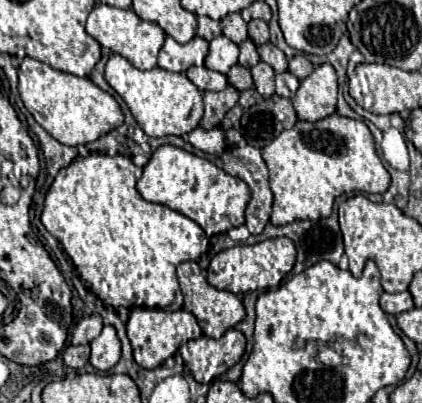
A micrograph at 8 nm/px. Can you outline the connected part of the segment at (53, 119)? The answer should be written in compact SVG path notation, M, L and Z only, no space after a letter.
M28 56L18 66L18 78L18 90L24 106L30 110L34 120L62 144L78 146L94 142L124 122L124 114L116 98L98 88L90 78L78 78L74 74L60 72Z

